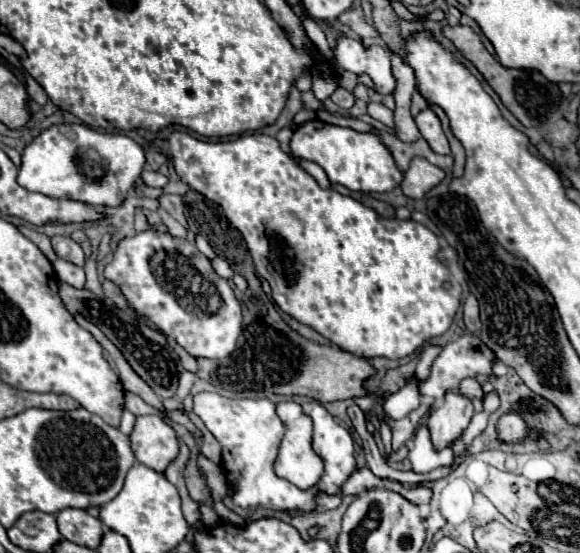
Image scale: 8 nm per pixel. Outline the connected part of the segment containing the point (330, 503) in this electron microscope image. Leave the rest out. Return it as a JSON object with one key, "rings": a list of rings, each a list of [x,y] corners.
{"rings":[[[318,495],[318,505],[316,505],[316,511],[320,511],[320,513],[324,513],[324,511],[328,511],[328,509],[336,509],[338,505],[340,505],[340,501],[342,501],[342,495],[334,495],[334,497],[328,497],[328,495]]]}

